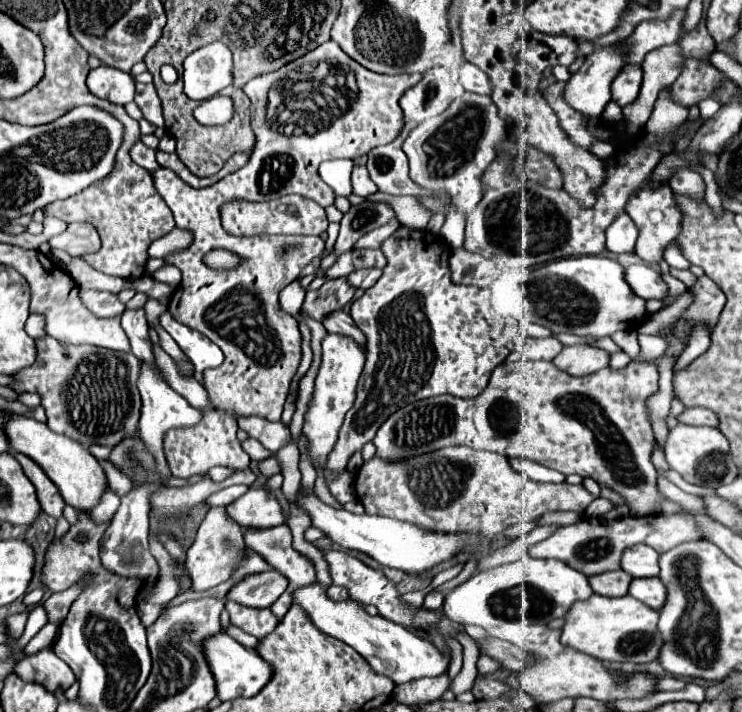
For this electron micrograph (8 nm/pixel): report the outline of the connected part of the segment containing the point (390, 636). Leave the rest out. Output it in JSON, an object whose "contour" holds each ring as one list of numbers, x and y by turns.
{"contour":[[319,582,301,586,293,592,293,604,301,606,301,610,311,618,311,622,327,636,333,636,349,646,353,646,367,664,383,676,389,676,395,684,403,684,409,680,417,680,423,676,439,676,447,670,449,658,439,652,431,642,415,636,413,632,405,630,403,626,389,622,381,616,369,616,363,604,355,600,341,600,335,602,327,598,323,586]]}

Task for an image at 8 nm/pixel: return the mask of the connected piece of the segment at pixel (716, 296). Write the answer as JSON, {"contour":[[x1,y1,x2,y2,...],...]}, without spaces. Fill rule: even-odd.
{"contour":[[701,276,701,278,697,278,697,284,693,286,693,292,695,292,695,300,685,310,683,318,691,320,691,326,703,322,709,328,713,328,721,310,723,310,723,306,725,306,723,290,711,278]]}

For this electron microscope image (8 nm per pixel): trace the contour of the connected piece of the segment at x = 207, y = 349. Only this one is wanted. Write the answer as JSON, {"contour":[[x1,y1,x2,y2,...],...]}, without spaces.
{"contour":[[163,312,159,316,159,324,163,330,167,330,179,348,185,352,185,356,193,362,193,376,203,386,202,372,205,368,217,368,223,362,223,352,219,350,217,344,213,344,207,336,203,336,197,330,191,330,183,324,179,324,169,312]]}

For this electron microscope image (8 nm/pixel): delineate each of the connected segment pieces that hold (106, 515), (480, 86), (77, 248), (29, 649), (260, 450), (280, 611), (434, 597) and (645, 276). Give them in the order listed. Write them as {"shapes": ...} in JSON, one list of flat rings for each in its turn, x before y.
{"shapes":[[[107,486,101,498,101,502,91,512,92,519,96,523,108,522,113,518,119,505,120,498]],[[465,62,459,70,459,78,461,84,469,90,469,92,477,92,477,94,491,94,491,82,487,78,485,72,481,72,477,66]],[[79,223,68,224,64,233,61,233,61,236,51,238,49,244,53,248,61,248,61,250,69,252,69,255,73,257,85,256,85,254,97,252,101,248,99,234,97,234,94,226,89,223,85,223,85,225]],[[45,624,33,638,31,638,31,642,25,646,25,656,33,656,33,654,37,654,39,650,43,650,45,646,51,646,53,644,53,640,55,640,55,634,57,634,57,626,53,626,53,624]],[[255,438,243,440,241,446,243,446,243,450,251,456,251,460,265,460,265,458,271,456,271,452,269,452,267,448,263,448,263,444,261,444,259,440,255,440]],[[285,592,285,594,271,606,271,612,273,612,273,616,275,616,277,620,281,620,281,618,285,616,285,612,289,610,289,606,291,606,291,602,289,602,289,592]],[[430,591,424,598,423,606,427,609,440,609,444,602,444,596,441,592]],[[633,264,625,268,625,280,629,282,631,290,641,296,643,300,663,300,669,296,669,288,663,282,657,268,645,266,645,264]]]}

